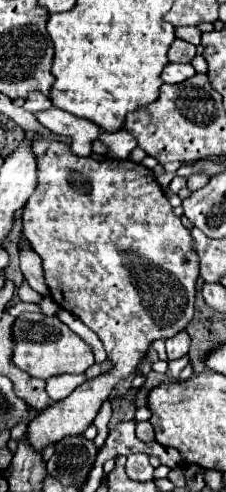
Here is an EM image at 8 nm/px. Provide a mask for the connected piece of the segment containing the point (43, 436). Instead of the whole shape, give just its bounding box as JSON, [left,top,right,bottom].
[22,133,198,453]

